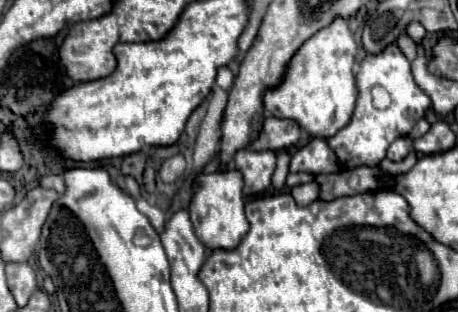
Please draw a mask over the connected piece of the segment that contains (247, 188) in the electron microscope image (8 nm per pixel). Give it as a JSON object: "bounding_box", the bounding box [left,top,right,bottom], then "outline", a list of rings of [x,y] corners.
{"bounding_box":[234,149,276,195],"outline":[[[240,149],[234,155],[234,167],[244,175],[244,195],[260,195],[270,187],[276,153]]]}

